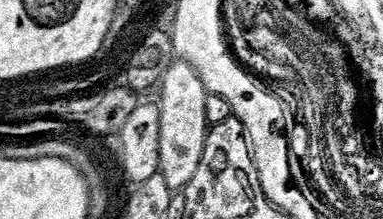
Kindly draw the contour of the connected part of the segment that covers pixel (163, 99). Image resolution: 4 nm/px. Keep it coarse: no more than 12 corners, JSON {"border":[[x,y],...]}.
{"border":[[173,61],[158,93],[159,173],[174,192],[202,168],[207,90]]}

